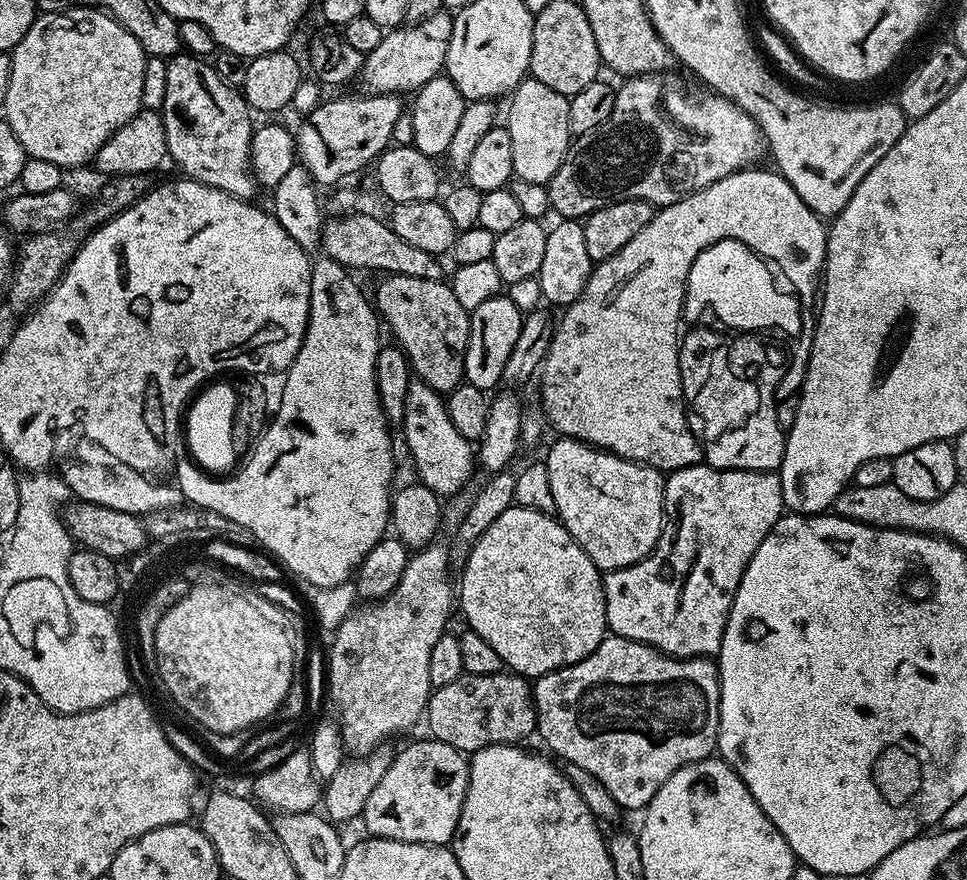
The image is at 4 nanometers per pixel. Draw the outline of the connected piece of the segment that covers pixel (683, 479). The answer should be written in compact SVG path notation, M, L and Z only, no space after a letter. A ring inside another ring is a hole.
M701 462L673 472L665 479L664 510L664 532L653 552L634 566L603 573L608 632L648 644L668 656L715 657L722 646L722 634L726 630L730 606L742 582L744 568L753 557L754 551L761 545L762 539L772 532L772 528L784 514L780 475L773 471L734 471L714 468ZM724 476L732 476L732 496L724 500L724 504L732 508L732 528L720 528L720 524L712 524L712 520L708 520L708 512L712 512L712 508L720 504L720 500L712 500L712 488L720 488L720 480L724 480ZM728 532L732 532L732 556L724 556L724 544L720 544L720 540L724 540ZM692 544L696 544L696 548L704 544L704 560L700 560L700 564L708 564L708 572L716 568L720 576L692 576Z

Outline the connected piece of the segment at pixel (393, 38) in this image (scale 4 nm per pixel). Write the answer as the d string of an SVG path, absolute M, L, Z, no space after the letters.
M441 10L430 18L416 22L408 22L398 28L385 31L382 42L374 50L367 52L364 65L358 77L372 94L407 94L415 93L430 78L444 72L446 50L450 50L450 34L452 33L453 13Z

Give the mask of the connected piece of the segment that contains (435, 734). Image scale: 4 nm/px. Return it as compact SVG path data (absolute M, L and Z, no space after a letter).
M511 670L498 674L462 675L454 682L433 691L426 709L426 724L427 720L427 735L431 739L446 742L446 746L454 746L454 750L465 754L495 744L519 745L528 735L536 732L536 703L532 701L532 684Z

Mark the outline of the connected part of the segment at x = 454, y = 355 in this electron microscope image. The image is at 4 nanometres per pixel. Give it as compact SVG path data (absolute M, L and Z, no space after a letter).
M385 275L384 280L376 288L374 307L382 317L383 323L393 332L395 343L408 355L408 362L413 373L424 380L436 392L447 394L453 392L464 380L464 359L468 349L468 335L470 334L470 314L454 298L451 283L443 279L427 280L426 278L410 278L409 276Z

